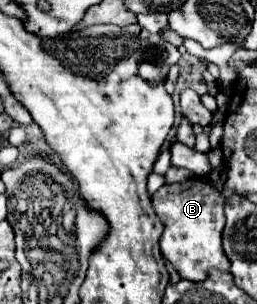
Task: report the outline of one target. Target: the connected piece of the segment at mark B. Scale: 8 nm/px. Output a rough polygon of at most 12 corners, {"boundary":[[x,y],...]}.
{"boundary":[[205,179],[163,185],[161,253],[183,279],[229,271],[225,195]]}

